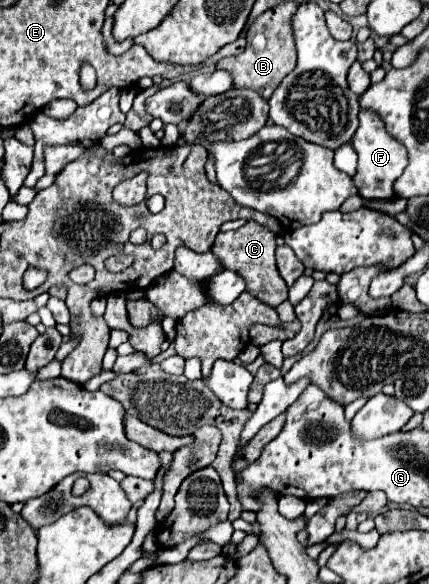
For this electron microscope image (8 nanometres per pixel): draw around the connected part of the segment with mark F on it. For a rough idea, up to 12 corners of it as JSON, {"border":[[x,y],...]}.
{"border":[[373,110],[359,112],[353,184],[367,200],[395,198],[407,150]]}

